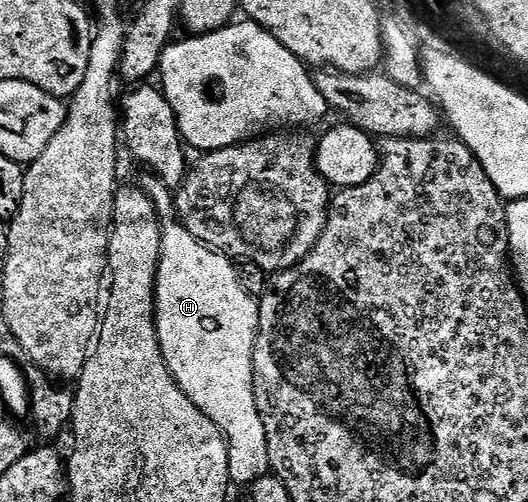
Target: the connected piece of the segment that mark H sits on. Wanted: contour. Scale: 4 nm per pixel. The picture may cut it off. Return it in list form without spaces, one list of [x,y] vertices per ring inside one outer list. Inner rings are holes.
[[[156,177],[150,179],[145,183],[145,190],[155,202],[159,221],[163,225],[161,257],[155,282],[155,324],[161,353],[169,373],[185,397],[189,397],[189,401],[193,401],[201,413],[208,415],[223,430],[223,436],[227,438],[232,484],[252,485],[271,471],[269,441],[265,437],[263,413],[257,409],[257,377],[253,373],[253,353],[257,350],[261,307],[255,304],[258,303],[256,296],[245,293],[236,264],[193,237],[193,233],[189,233],[189,229],[179,222],[173,191],[162,180]]]

